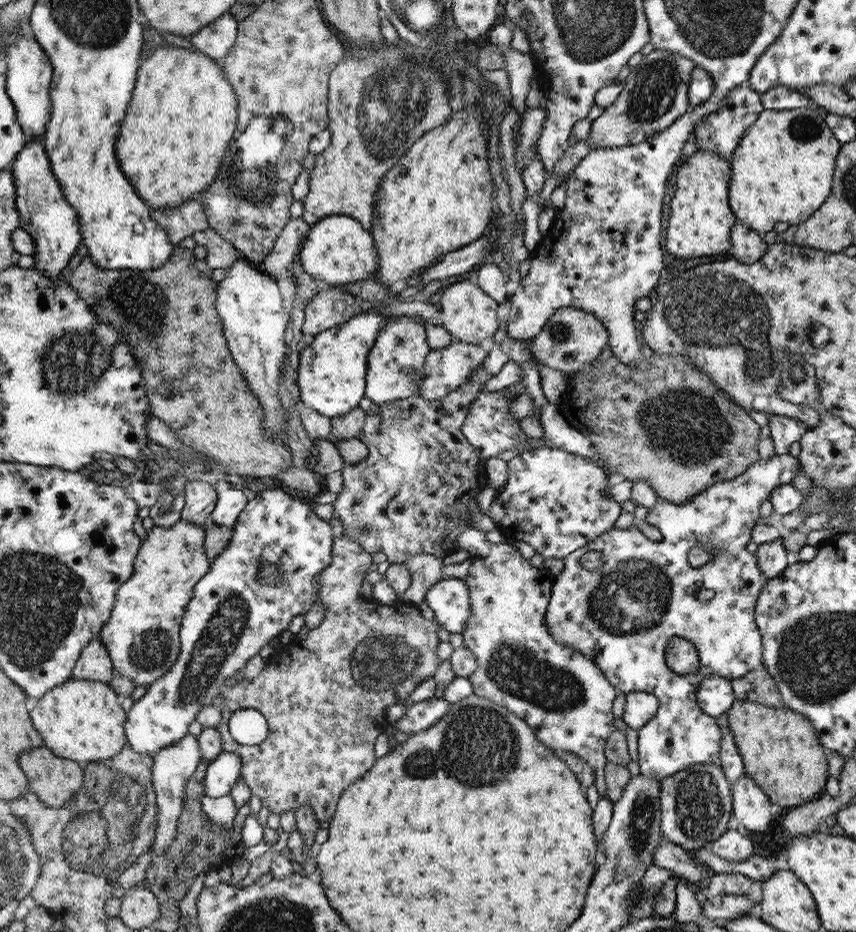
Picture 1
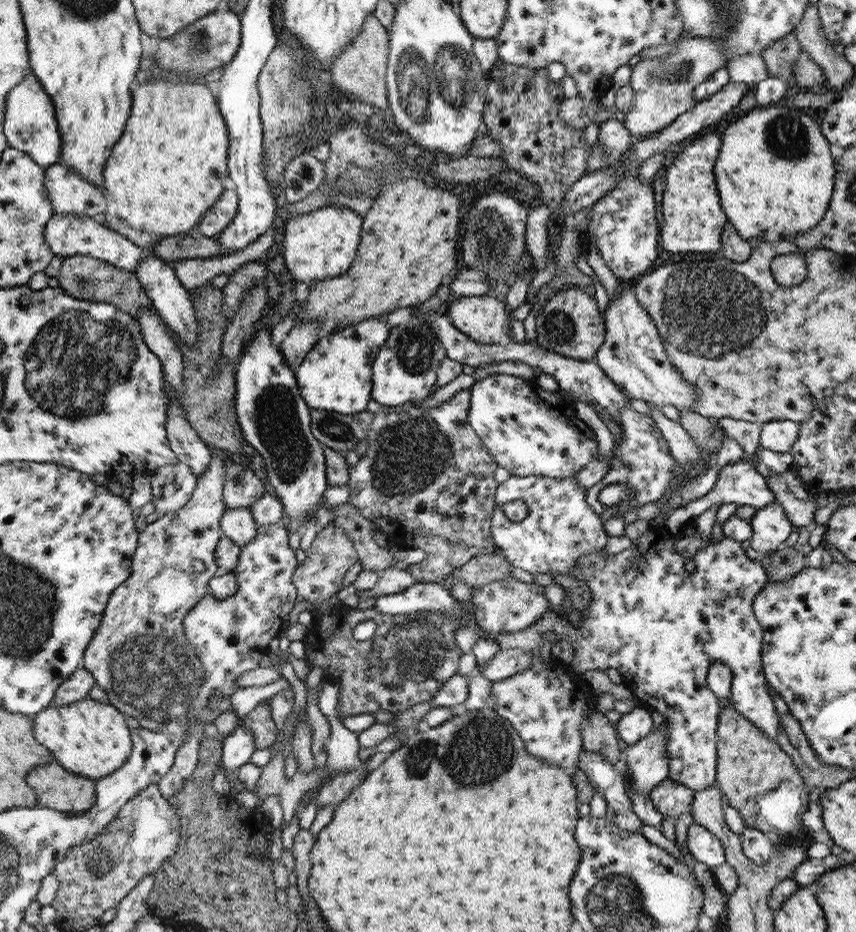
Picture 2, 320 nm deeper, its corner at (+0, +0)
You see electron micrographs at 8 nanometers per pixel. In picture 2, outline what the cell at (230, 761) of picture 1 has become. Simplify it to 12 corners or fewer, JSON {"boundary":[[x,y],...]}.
{"boundary":[[238,726],[223,737],[221,767],[236,773],[256,751],[255,736]]}

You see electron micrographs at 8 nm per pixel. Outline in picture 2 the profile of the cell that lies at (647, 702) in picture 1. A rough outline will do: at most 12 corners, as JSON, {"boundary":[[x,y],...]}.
{"boundary":[[637,706],[613,724],[624,747],[652,732],[648,708]]}

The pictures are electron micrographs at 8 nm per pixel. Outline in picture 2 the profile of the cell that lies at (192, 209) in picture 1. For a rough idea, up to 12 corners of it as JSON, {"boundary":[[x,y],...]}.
{"boundary":[[231,188],[222,194],[197,226],[216,238],[238,213],[239,199]]}

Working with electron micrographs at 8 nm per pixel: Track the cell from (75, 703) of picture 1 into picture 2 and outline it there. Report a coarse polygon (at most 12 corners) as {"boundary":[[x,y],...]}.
{"boundary":[[88,698],[37,713],[38,742],[97,781],[133,753],[110,704]]}

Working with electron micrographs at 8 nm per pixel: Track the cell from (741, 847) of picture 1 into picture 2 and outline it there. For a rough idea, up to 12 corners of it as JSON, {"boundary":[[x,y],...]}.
{"boundary":[[704,826],[688,828],[692,856],[712,868],[728,862],[721,839]]}

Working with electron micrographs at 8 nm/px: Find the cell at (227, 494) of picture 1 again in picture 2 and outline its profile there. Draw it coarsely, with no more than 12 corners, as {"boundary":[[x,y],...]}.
{"boundary":[[229,508],[224,536],[244,547],[259,532],[249,508]]}

